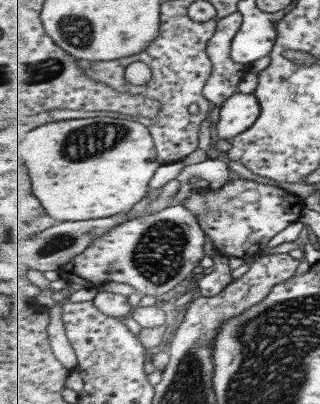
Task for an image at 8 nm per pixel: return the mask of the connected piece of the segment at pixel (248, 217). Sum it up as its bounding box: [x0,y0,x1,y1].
[181,178,304,257]

